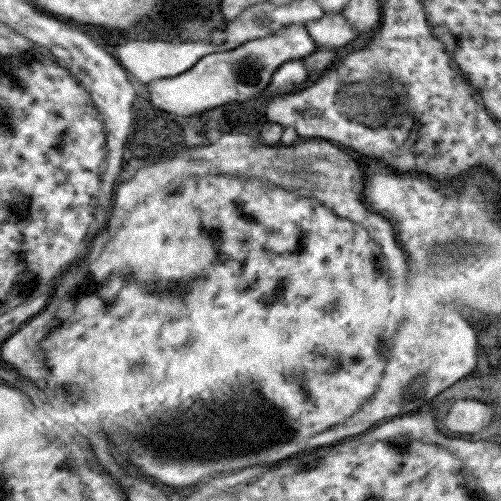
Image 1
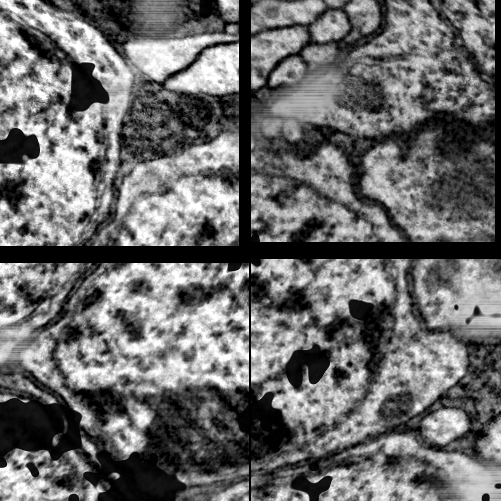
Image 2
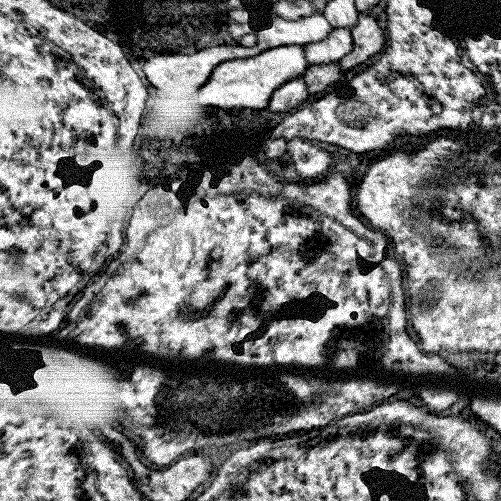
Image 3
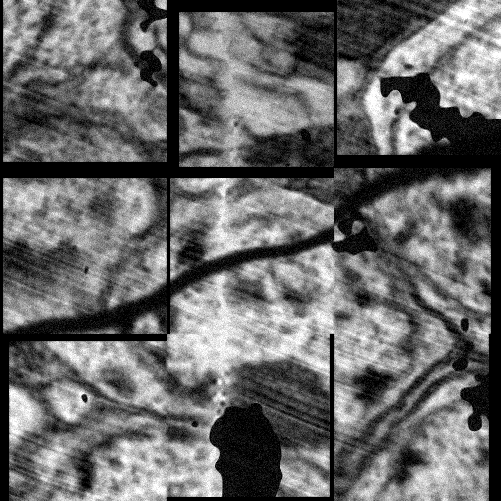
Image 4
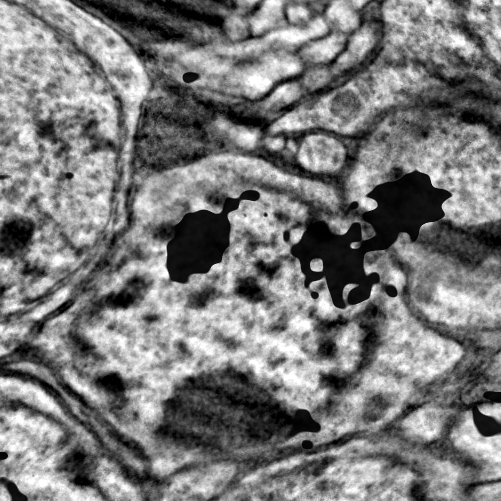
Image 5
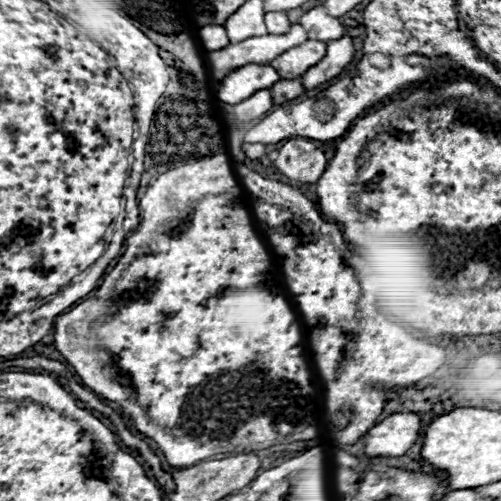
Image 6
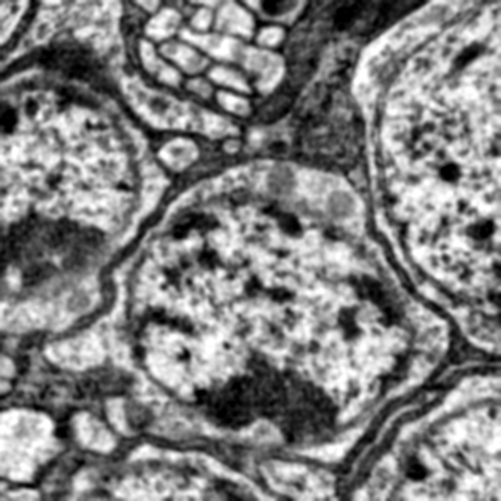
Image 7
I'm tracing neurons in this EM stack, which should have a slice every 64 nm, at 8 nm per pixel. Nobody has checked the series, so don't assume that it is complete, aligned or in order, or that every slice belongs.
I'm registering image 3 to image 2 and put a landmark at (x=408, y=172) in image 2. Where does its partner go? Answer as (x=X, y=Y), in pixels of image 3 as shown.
(x=412, y=196)

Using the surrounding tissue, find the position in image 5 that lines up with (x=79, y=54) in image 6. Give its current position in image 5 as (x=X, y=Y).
(x=62, y=59)

